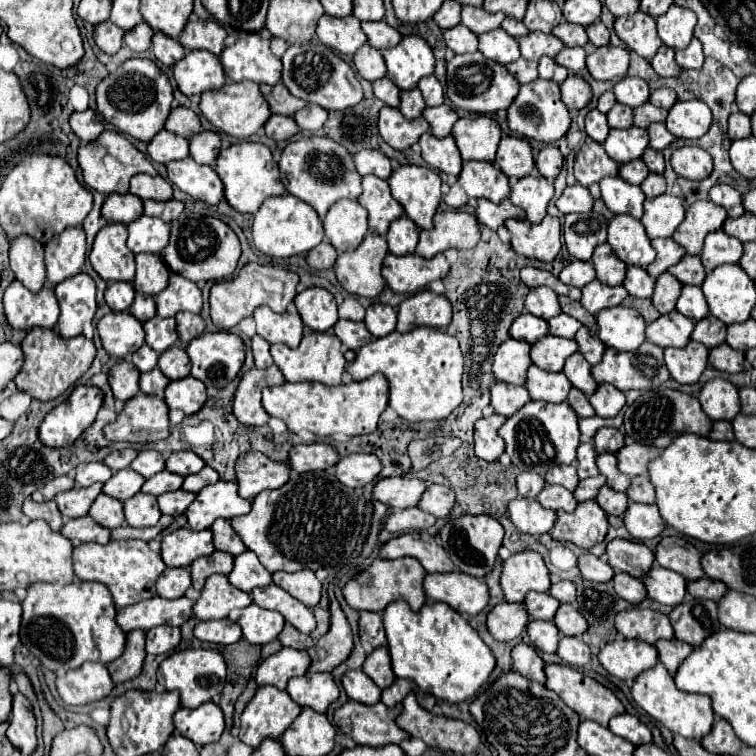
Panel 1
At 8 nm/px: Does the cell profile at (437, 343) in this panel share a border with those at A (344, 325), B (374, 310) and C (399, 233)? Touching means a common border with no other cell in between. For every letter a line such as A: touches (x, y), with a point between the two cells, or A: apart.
A: touches (364, 344)
B: touches (385, 335)
C: apart

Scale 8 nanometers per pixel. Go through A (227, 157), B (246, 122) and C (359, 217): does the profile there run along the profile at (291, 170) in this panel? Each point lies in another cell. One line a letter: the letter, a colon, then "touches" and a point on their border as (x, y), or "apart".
A: touches (281, 179)
B: apart
C: touches (336, 202)

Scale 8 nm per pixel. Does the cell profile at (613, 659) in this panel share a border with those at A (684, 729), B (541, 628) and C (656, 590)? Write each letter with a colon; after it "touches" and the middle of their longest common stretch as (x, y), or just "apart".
A: touches (643, 671)
B: apart
C: apart

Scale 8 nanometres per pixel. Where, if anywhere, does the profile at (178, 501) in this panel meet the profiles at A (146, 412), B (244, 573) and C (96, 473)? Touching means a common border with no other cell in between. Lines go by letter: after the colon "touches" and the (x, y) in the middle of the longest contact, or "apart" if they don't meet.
A: apart
B: apart
C: apart

